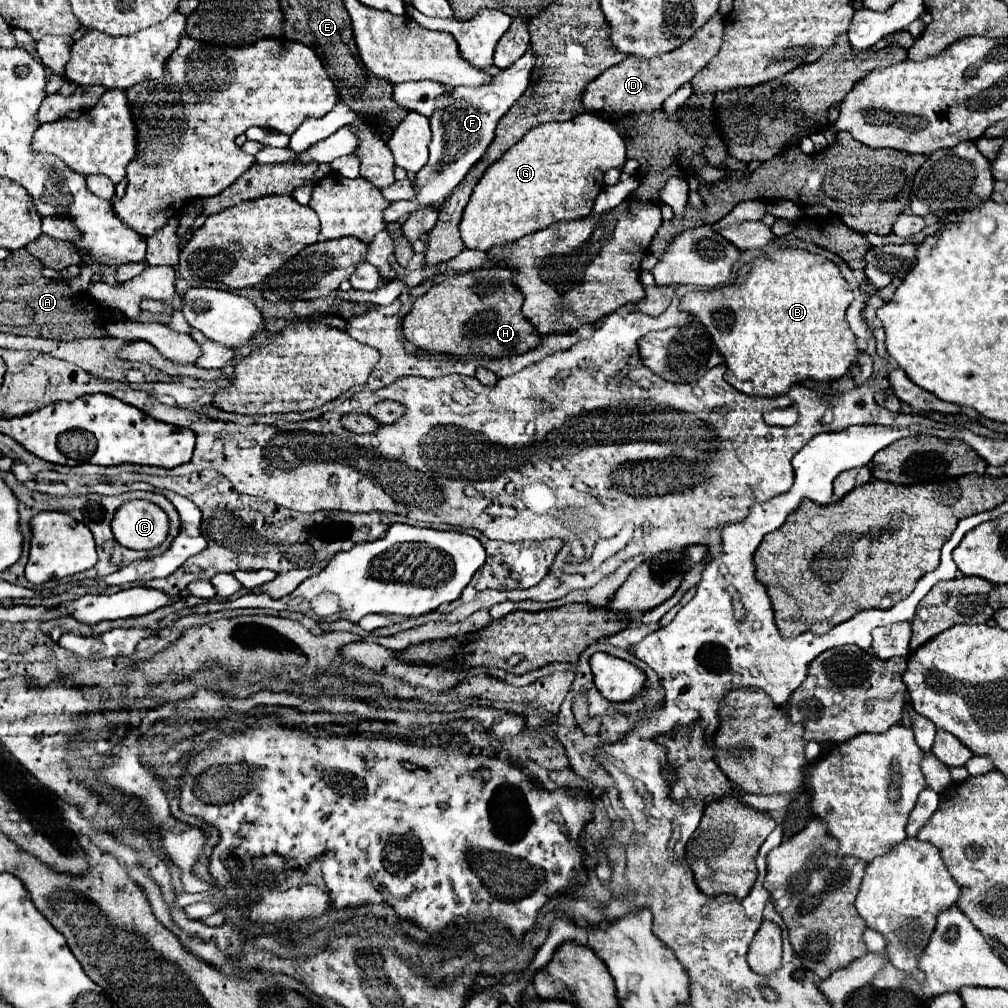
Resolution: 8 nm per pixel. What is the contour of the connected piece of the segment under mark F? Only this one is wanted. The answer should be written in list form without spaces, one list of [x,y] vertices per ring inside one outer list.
[[[529,44],[527,52],[517,60],[517,64],[513,64],[513,68],[503,70],[499,76],[495,76],[491,84],[479,86],[479,88],[459,86],[459,92],[447,92],[443,98],[439,98],[435,114],[429,118],[431,130],[433,130],[433,140],[429,144],[431,154],[427,164],[417,172],[413,180],[413,188],[417,194],[413,200],[393,202],[385,210],[387,222],[399,222],[401,216],[409,216],[425,208],[439,210],[443,206],[443,202],[453,192],[453,188],[465,178],[465,174],[473,168],[473,164],[485,154],[487,146],[495,138],[497,120],[525,92],[533,64],[535,64],[535,52]]]

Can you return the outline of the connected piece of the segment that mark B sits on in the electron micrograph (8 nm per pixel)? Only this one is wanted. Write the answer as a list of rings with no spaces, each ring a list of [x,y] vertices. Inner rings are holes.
[[[779,250],[777,254],[765,256],[761,270],[753,270],[751,264],[745,264],[733,284],[709,292],[685,294],[679,302],[679,310],[693,314],[707,328],[715,348],[725,360],[725,380],[735,390],[749,396],[771,398],[785,394],[793,384],[803,380],[837,380],[857,362],[857,338],[845,320],[845,310],[851,300],[853,292],[831,260],[805,250]]]

